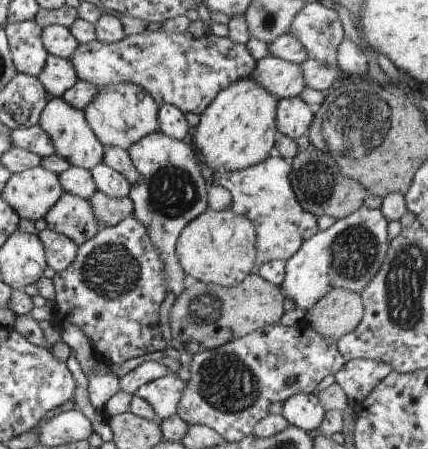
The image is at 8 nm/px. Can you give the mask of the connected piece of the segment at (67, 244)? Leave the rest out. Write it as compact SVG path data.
M46 228L37 233L44 245L46 262L51 269L61 273L75 261L78 245L52 229Z

